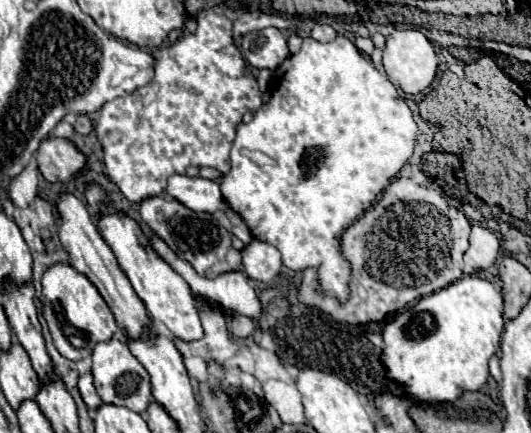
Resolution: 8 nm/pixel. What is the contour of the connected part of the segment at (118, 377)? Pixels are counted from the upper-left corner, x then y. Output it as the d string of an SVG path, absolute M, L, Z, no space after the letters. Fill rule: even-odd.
M112 337L106 343L98 343L92 353L92 377L94 387L100 399L108 405L122 405L136 413L144 413L148 409L148 403L152 401L152 389L150 389L150 375L144 369L144 365L130 353L128 345L116 337Z

